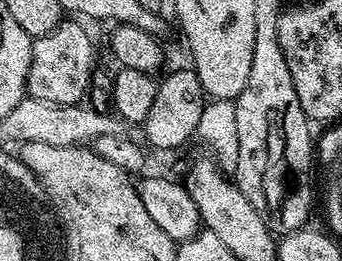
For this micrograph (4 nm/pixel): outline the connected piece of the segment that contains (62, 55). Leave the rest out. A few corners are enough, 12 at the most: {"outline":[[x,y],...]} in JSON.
{"outline":[[65,18],[34,39],[28,95],[80,104],[97,64],[84,26]]}

